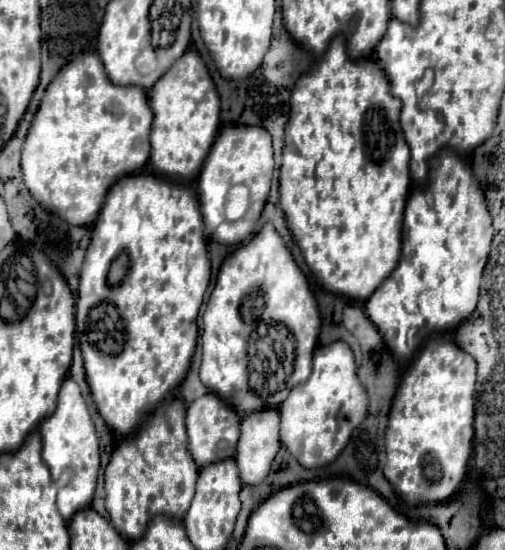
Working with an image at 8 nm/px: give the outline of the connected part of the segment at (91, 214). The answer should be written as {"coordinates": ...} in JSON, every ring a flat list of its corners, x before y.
{"coordinates":[[96,51,80,53,52,79,24,139,22,173,26,187,42,207,54,211,60,219,66,219,66,223,92,225,102,209,106,191,116,183,116,179,134,173,148,161,152,121,154,113,150,111,144,89,136,85,114,85,106,77]]}

